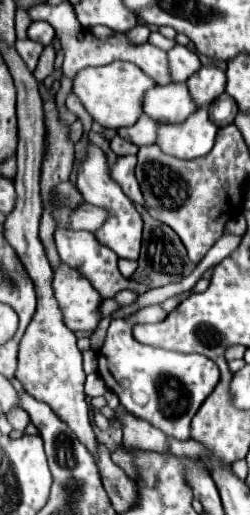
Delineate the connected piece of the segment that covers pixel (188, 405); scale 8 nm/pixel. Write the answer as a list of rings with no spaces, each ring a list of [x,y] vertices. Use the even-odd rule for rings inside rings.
[[[147,306],[125,318],[115,318],[107,330],[107,340],[99,352],[99,374],[105,380],[107,388],[119,396],[121,404],[133,416],[147,420],[149,424],[163,430],[167,436],[173,436],[177,440],[189,440],[191,438],[191,418],[195,416],[195,412],[203,404],[203,400],[213,392],[213,388],[219,380],[219,368],[217,368],[217,364],[213,364],[213,360],[209,360],[203,354],[169,352],[169,350],[139,344],[135,338],[131,338],[131,330],[135,324],[145,322],[145,320],[157,320],[157,318],[165,318],[161,306]]]

